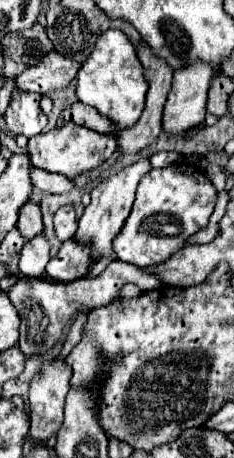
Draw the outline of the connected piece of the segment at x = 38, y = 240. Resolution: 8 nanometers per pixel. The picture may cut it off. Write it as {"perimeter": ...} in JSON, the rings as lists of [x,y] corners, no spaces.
{"perimeter":[[[45,234],[35,236],[25,242],[21,260],[19,260],[19,270],[27,278],[41,278],[45,274],[45,266],[49,262],[49,240]]]}

